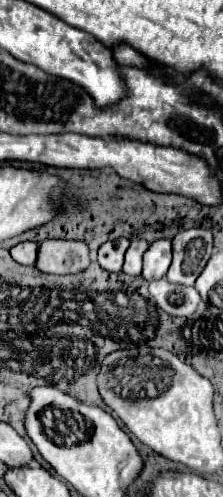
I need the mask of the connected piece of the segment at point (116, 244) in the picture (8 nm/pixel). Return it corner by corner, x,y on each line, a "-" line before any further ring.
120,237
114,241
106,241
100,249
98,249
98,263
102,269
106,271
122,271
122,263
124,263
124,253
128,249
130,241

